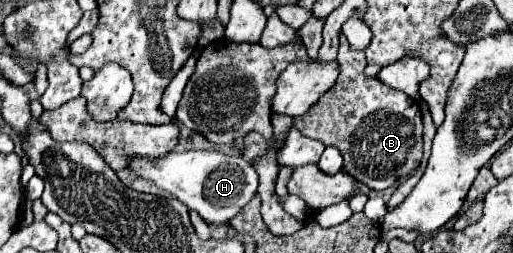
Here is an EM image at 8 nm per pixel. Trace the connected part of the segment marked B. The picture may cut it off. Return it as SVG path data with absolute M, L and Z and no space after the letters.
M340 33L340 51L338 51L338 69L340 75L336 79L336 85L302 117L296 117L292 121L292 127L296 127L304 137L312 137L322 141L324 145L336 147L340 153L350 151L352 147L352 163L350 169L356 181L368 185L372 191L388 189L394 181L400 177L416 171L422 159L422 115L420 107L414 99L408 95L380 83L376 77L364 75L364 67L368 65L364 51L352 51L348 39L344 33Z

